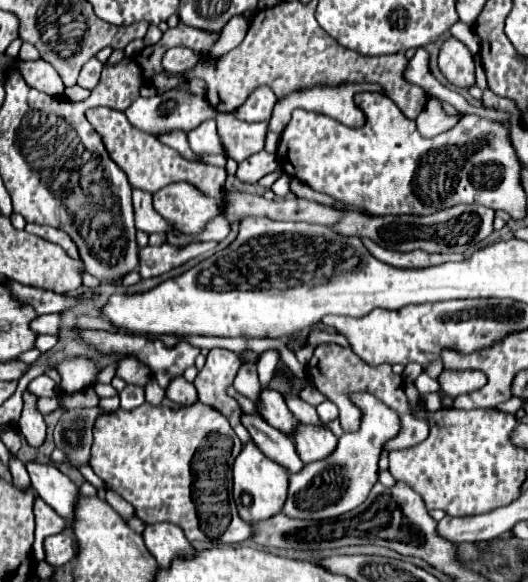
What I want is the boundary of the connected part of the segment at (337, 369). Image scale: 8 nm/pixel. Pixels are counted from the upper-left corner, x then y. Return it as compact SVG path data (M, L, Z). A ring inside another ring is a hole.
M325 343L325 345L315 347L315 353L307 365L307 377L311 379L313 387L317 387L329 401L333 401L339 407L339 421L341 421L341 427L345 433L353 433L353 429L357 429L357 425L361 425L361 409L357 409L357 405L353 405L351 395L353 393L373 393L379 401L385 401L385 405L389 405L401 417L401 433L385 443L385 451L405 449L405 447L421 443L427 437L427 423L417 421L411 415L411 409L407 407L409 405L407 397L403 391L403 377L397 377L389 363L379 365L379 367L365 365L365 361L361 361L351 349L341 347L337 343Z

